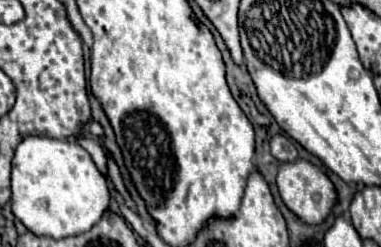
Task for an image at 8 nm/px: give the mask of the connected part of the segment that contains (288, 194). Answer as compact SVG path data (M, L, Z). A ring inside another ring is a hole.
M296 160L296 162L286 162L278 170L278 190L284 200L284 204L306 224L322 224L330 214L332 208L338 204L338 192L332 184L332 180L312 162L308 160Z

